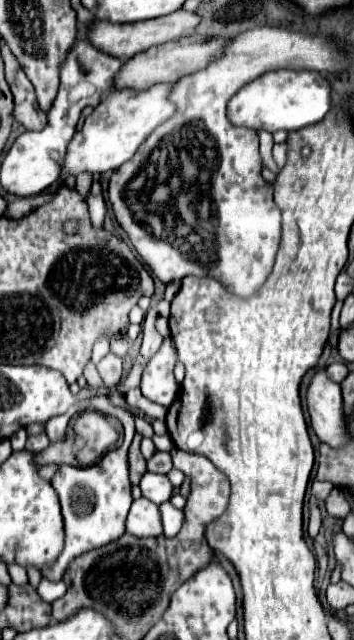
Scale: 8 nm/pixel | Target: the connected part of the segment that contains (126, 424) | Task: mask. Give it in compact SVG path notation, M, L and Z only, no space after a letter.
M97 395L97 397L91 397L91 399L85 399L85 401L75 403L63 415L51 417L47 421L47 425L45 425L45 433L49 435L51 441L61 439L63 433L65 433L65 429L67 429L67 425L69 425L69 419L75 413L85 411L85 409L95 409L99 413L117 417L121 421L123 429L125 429L125 441L123 441L121 447L109 451L99 463L95 463L91 467L81 469L81 467L61 465L61 469L51 479L51 485L57 491L59 501L61 501L61 513L63 513L65 535L67 535L65 537L63 553L57 557L55 565L51 565L51 569L49 567L43 569L45 571L43 575L47 575L51 581L63 579L63 573L69 567L69 563L75 557L79 557L81 553L91 551L91 549L97 549L97 547L103 547L103 545L111 543L113 539L119 539L125 533L125 519L127 519L129 507L133 503L131 483L129 483L129 471L127 471L127 449L129 449L129 445L133 441L133 435L135 435L135 421L133 421L133 415L127 409L121 409L121 407L111 405L111 401L109 401L107 395Z

